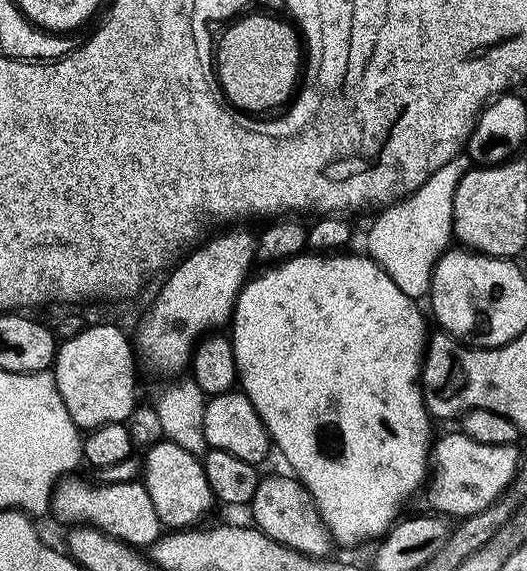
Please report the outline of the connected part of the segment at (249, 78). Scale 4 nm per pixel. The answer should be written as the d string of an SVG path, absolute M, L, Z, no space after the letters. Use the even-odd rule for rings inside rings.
M243 18L235 24L225 37L218 38L213 63L217 71L215 78L221 80L229 96L245 108L267 108L281 102L295 78L297 68L297 44L289 28L263 20L263 18Z

